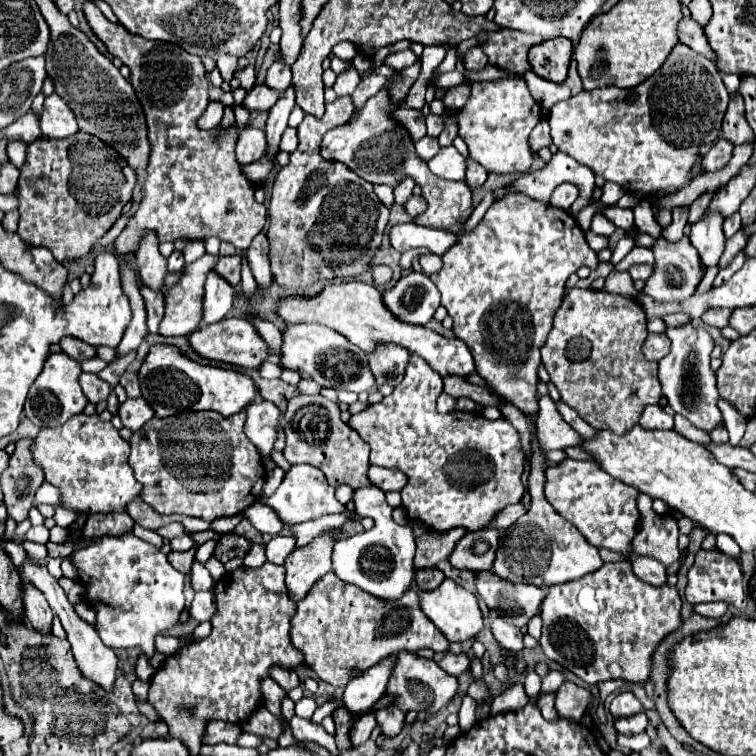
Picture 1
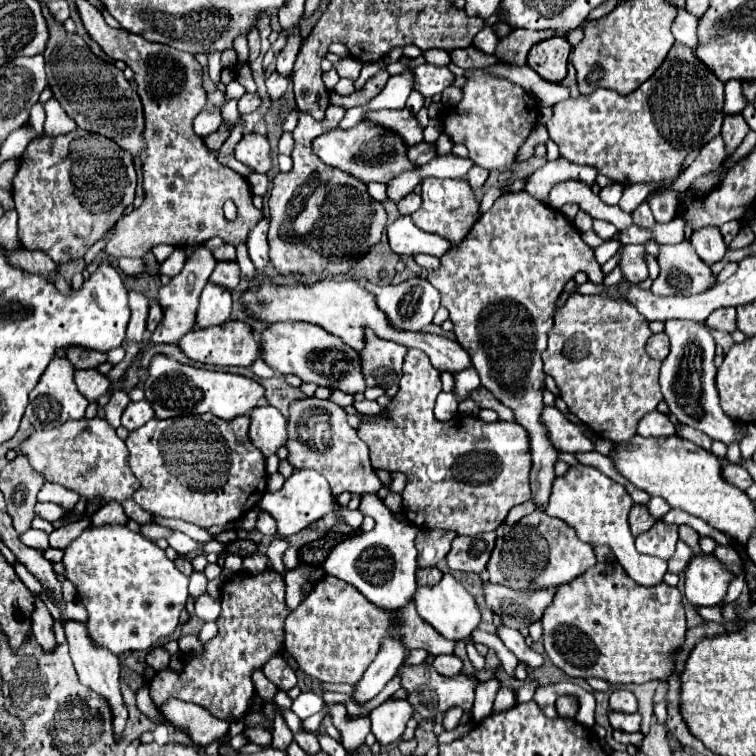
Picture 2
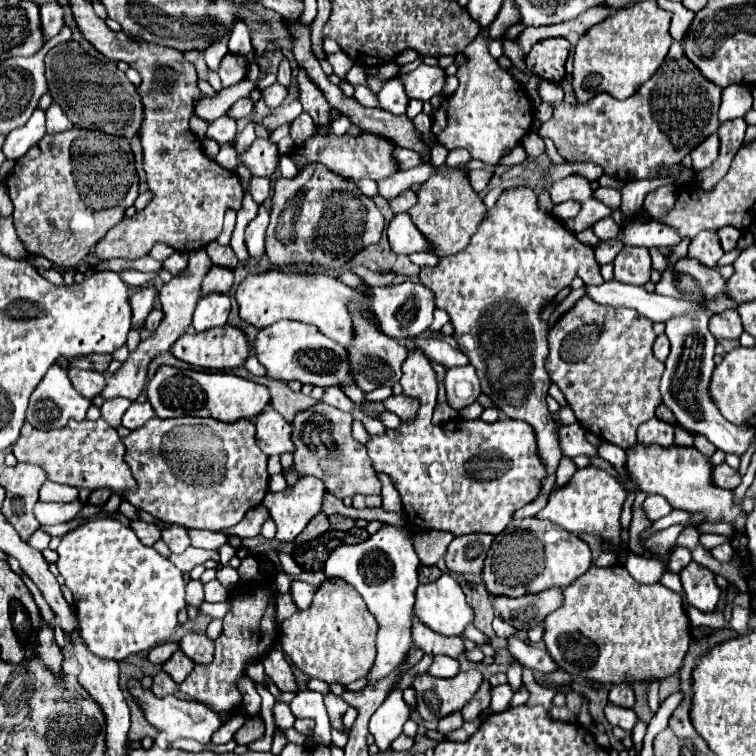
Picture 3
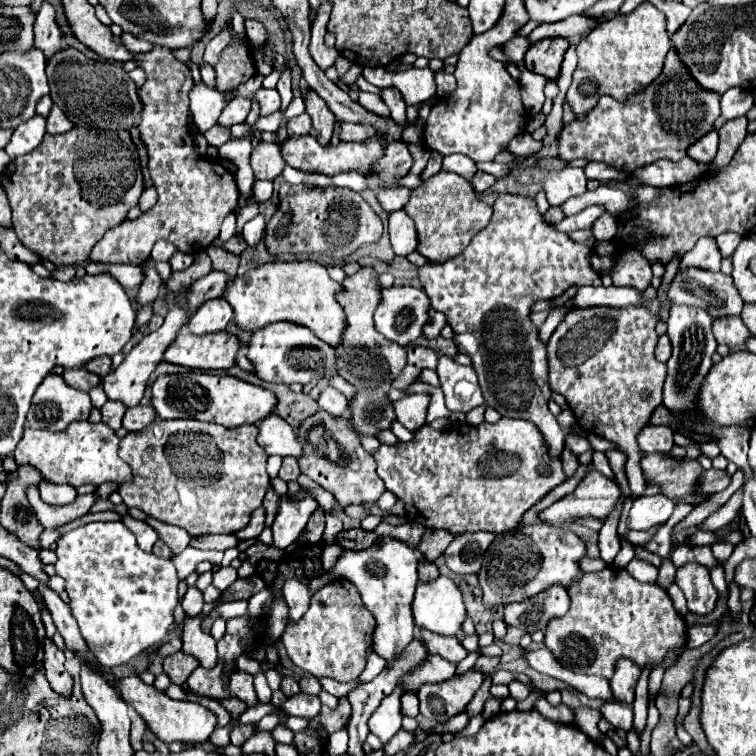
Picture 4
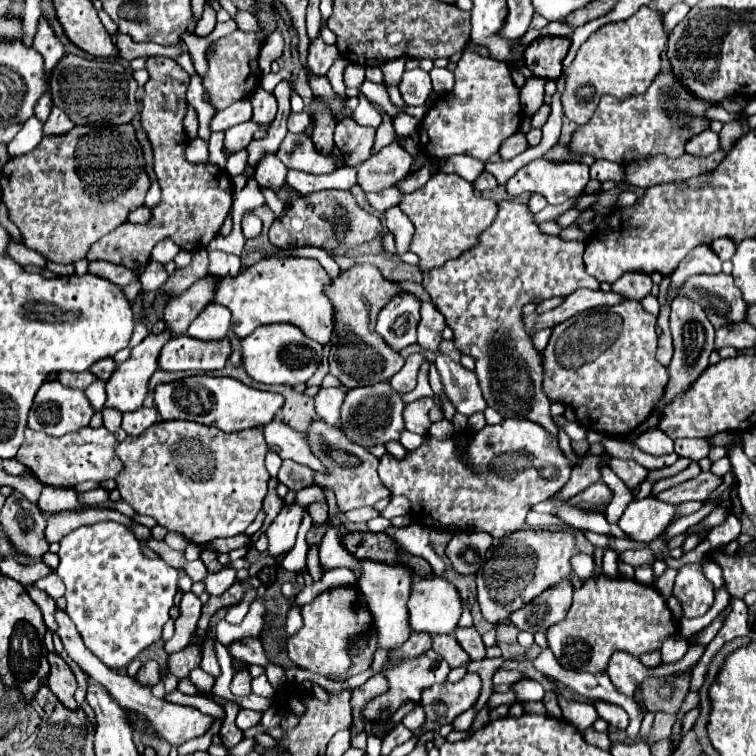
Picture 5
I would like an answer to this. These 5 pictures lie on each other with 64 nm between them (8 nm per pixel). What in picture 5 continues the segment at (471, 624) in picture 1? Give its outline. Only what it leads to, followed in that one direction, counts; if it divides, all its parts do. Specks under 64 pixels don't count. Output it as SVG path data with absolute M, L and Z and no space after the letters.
M420 578L410 588L408 622L412 630L452 634L458 626L462 604L458 590L446 578Z

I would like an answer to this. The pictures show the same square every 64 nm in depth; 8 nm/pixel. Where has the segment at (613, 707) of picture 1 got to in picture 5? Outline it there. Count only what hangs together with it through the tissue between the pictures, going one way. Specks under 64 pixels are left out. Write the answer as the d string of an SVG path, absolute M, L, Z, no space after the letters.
M614 652L606 674L622 694L634 696L634 690L640 680L656 676L656 668L646 668L636 656L630 656L628 652Z

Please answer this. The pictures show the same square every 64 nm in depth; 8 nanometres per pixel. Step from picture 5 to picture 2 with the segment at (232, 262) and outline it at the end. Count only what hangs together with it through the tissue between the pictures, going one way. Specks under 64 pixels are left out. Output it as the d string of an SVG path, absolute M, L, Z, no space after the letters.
M222 244L222 246L214 248L212 254L214 254L214 260L218 260L218 262L234 262L236 260L236 250L232 244Z

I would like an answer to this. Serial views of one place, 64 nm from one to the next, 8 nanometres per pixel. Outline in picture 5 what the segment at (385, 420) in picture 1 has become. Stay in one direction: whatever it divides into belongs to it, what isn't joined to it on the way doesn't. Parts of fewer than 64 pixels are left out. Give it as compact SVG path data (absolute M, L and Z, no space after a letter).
M508 418L502 420L496 426L484 426L480 432L468 434L468 446L466 454L470 458L472 466L464 466L464 462L456 456L454 440L434 440L426 436L424 444L408 452L404 460L396 460L390 454L386 454L380 460L380 480L392 494L402 494L410 500L410 518L416 524L424 524L428 528L440 528L446 532L488 532L494 538L504 538L512 532L516 532L530 510L532 504L552 498L556 492L564 488L564 484L570 478L572 462L562 454L556 436L550 436L540 424L530 420L518 420Z

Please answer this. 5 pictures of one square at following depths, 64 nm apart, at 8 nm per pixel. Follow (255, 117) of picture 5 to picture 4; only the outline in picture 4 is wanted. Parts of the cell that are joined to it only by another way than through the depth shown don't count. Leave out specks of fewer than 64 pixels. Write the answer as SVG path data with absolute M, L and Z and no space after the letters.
M260 88L256 94L254 94L254 100L260 104L260 116L268 116L268 114L274 114L278 108L280 108L280 94L278 90L266 90L266 88Z

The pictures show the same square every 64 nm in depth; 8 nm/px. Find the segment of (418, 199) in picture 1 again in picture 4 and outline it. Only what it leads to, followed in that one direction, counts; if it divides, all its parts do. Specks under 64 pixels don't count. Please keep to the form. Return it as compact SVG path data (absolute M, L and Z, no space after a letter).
M402 186L386 188L386 190L378 190L376 198L386 212L394 212L394 210L402 210L404 204L410 200L410 190Z

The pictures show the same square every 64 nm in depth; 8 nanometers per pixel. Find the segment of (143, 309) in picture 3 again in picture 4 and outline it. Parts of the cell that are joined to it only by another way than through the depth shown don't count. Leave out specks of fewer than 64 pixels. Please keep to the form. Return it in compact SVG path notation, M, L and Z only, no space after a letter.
M146 268L144 270L144 280L142 280L140 292L138 292L138 306L144 306L144 304L154 302L154 298L158 296L162 284L164 284L164 280L156 272L156 268Z

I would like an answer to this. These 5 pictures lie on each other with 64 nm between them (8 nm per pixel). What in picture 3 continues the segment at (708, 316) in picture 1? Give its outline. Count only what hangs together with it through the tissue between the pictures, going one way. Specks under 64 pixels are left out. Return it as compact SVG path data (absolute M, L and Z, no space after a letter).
M726 310L722 314L716 314L710 318L710 332L718 340L738 340L744 332L740 316L736 310Z

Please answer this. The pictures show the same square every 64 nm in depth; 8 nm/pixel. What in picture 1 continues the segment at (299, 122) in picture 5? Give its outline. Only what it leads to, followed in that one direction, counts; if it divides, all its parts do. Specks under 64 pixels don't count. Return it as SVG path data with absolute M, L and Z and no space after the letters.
M344 96L326 104L322 118L304 116L296 128L298 148L290 154L290 164L274 178L268 208L268 242L272 274L280 286L302 290L318 280L356 276L370 268L370 260L380 248L388 224L388 208L378 200L370 182L344 164L326 162L318 152L322 136L346 124L352 112L352 100Z

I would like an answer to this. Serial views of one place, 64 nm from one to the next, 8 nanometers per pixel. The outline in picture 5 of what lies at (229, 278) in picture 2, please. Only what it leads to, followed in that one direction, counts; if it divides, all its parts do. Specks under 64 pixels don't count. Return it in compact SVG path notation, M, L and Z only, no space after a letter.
M206 276L166 304L164 322L172 338L186 334L188 324L202 312L202 308L210 304L212 296L214 296L214 276Z

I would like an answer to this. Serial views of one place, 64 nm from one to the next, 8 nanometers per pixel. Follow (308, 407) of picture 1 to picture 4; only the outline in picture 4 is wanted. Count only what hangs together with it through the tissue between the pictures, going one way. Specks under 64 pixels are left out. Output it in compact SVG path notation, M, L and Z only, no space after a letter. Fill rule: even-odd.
M320 410L302 422L298 430L298 438L302 440L302 446L304 446L304 456L298 460L302 472L310 476L314 482L318 482L324 490L332 492L342 508L350 504L370 504L370 502L376 502L384 494L386 488L382 480L378 480L376 476L376 460L372 454L368 454L362 448L358 436L350 430L348 418L332 418L330 414ZM326 436L330 436L338 444L338 450L350 456L350 464L342 466L326 458Z

